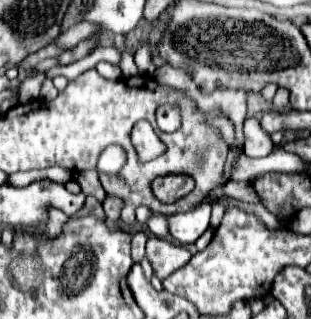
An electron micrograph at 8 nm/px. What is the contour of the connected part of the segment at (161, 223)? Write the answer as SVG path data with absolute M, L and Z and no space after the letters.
M154 212L154 214L148 218L146 226L148 226L148 230L152 232L152 236L156 236L156 238L164 238L164 236L168 234L168 220L166 220L166 214Z

